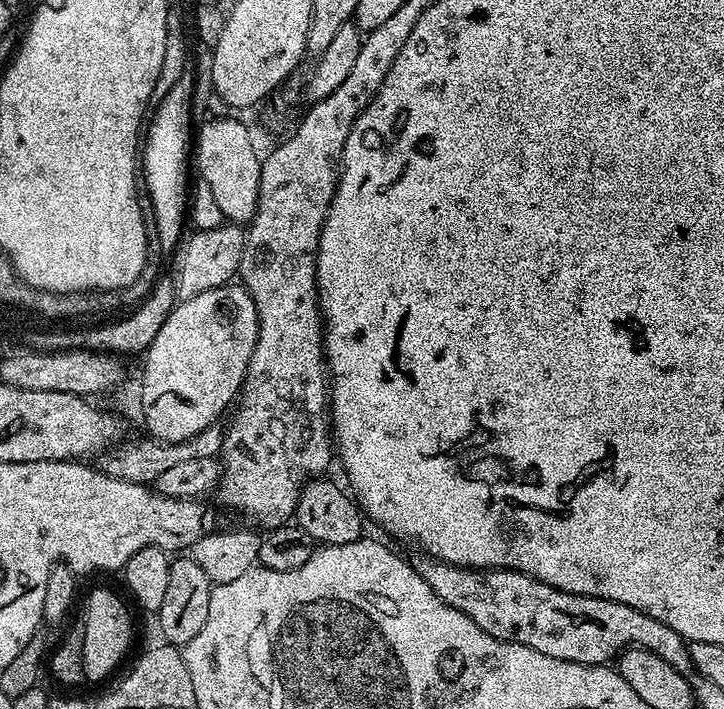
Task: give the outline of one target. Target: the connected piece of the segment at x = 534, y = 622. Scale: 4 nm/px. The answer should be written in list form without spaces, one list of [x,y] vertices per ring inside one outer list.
[[[427,554],[419,558],[421,560],[415,561],[416,569],[426,578],[430,590],[434,590],[442,602],[454,606],[454,610],[462,610],[470,622],[482,626],[482,630],[494,638],[530,646],[530,650],[538,650],[538,654],[547,654],[549,658],[583,664],[608,664],[626,648],[645,648],[670,662],[678,674],[693,675],[689,641],[680,636],[678,630],[666,626],[666,622],[658,622],[658,618],[650,618],[650,614],[634,610],[634,606],[563,592],[509,568],[456,568]]]

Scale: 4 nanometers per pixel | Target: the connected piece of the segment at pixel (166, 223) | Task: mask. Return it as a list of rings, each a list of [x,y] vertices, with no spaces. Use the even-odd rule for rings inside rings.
[[[188,74],[183,75],[165,97],[159,98],[156,113],[154,108],[146,128],[146,135],[142,140],[142,188],[146,193],[147,203],[153,208],[158,239],[164,254],[180,247],[182,237],[185,235],[184,224],[186,228],[186,217],[190,207],[188,168],[190,172],[190,149],[194,144],[190,77],[191,75]],[[151,120],[152,125],[150,125]]]

